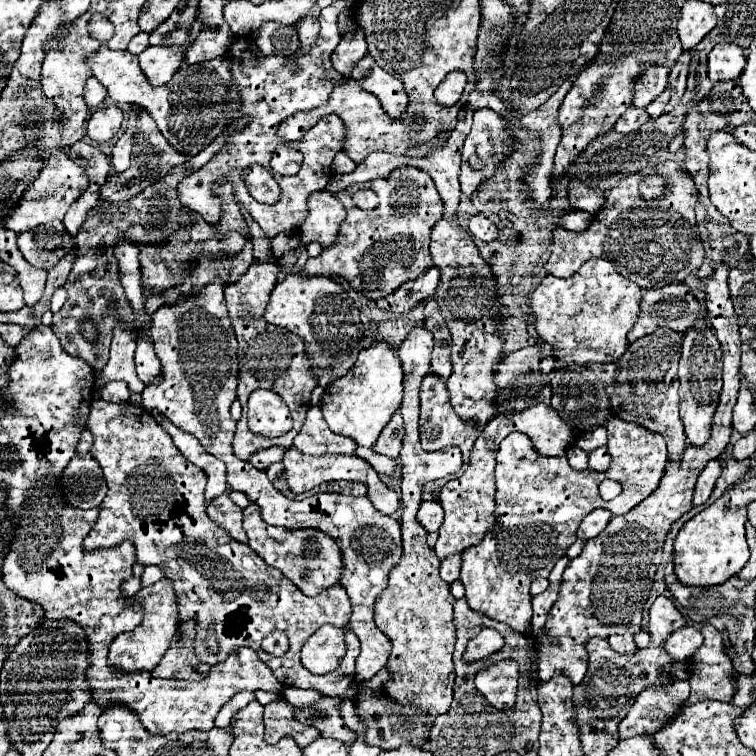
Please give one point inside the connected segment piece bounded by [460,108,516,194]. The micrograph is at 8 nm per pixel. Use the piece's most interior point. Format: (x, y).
(490, 138)

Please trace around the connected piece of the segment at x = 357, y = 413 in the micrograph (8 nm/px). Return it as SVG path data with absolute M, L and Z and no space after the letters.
M386 342L362 350L358 354L356 366L336 384L328 386L328 390L324 390L322 394L320 410L328 426L334 430L334 434L348 436L358 446L372 446L384 426L390 422L392 414L400 408L402 378L404 372L396 358L396 350L390 348Z

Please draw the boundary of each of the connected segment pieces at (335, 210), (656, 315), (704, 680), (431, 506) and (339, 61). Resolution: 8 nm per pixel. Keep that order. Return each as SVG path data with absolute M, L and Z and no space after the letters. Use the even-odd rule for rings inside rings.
M328 192L312 194L308 200L308 218L304 220L304 226L300 226L300 240L304 244L318 242L322 248L328 248L336 242L344 220L346 212L336 196Z
M668 284L664 288L648 290L644 294L644 302L640 302L640 304L642 304L640 322L636 322L636 326L628 334L630 342L634 342L634 340L638 340L642 336L648 336L648 334L652 334L658 328L670 328L674 332L684 334L686 330L690 330L696 324L696 320L706 318L706 308L696 300L694 292L686 284Z
M702 626L704 644L688 662L692 670L690 678L690 698L684 706L702 702L704 698L716 698L730 702L736 692L736 672L728 656L724 654L724 644L720 632L714 626Z
M422 502L416 520L426 528L426 532L436 532L444 520L444 510L438 502Z
M356 28L354 32L342 36L340 44L332 52L332 66L342 74L348 76L348 70L368 52L366 40L364 40L364 30Z

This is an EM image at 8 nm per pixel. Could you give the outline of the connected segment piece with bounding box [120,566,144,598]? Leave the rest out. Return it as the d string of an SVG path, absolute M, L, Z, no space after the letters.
M134 566L134 574L122 582L120 590L122 590L122 596L124 598L130 598L134 596L138 590L140 590L140 574L144 572L144 566Z

